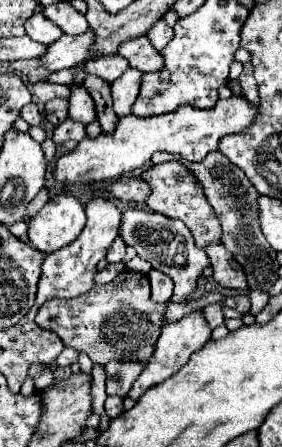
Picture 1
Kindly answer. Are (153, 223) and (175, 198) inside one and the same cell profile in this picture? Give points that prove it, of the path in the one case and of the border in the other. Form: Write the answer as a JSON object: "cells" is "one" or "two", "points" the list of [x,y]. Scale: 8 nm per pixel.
{"cells":"two","points":[[145,209],[167,216],[169,219],[182,221],[188,227],[188,230],[192,233],[196,246],[198,248],[205,249]]}

